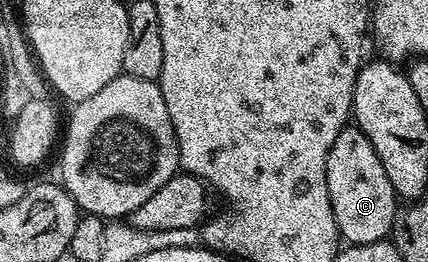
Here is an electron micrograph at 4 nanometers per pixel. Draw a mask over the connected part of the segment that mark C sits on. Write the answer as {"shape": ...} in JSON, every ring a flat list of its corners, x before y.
{"shape":[[347,124,340,136,336,136,328,152,326,179,332,212,343,243,359,246,391,237,400,199,392,188,392,180,388,180,388,172,384,172,384,164,380,164,380,156,376,156,376,148,372,148,372,140,368,140,357,125]]}

